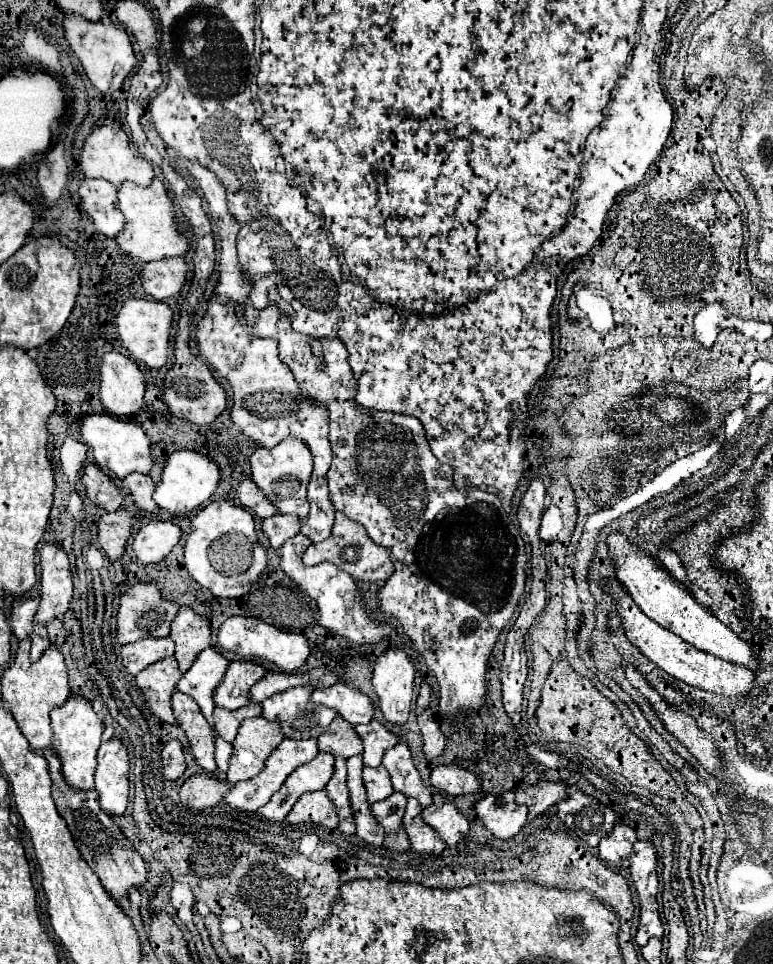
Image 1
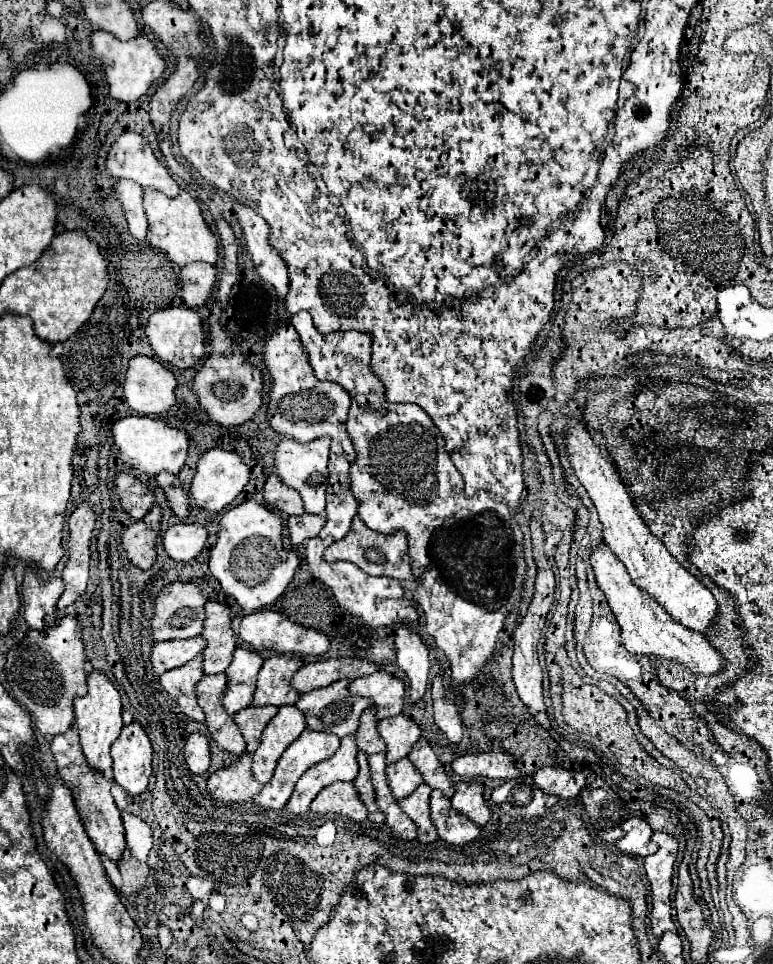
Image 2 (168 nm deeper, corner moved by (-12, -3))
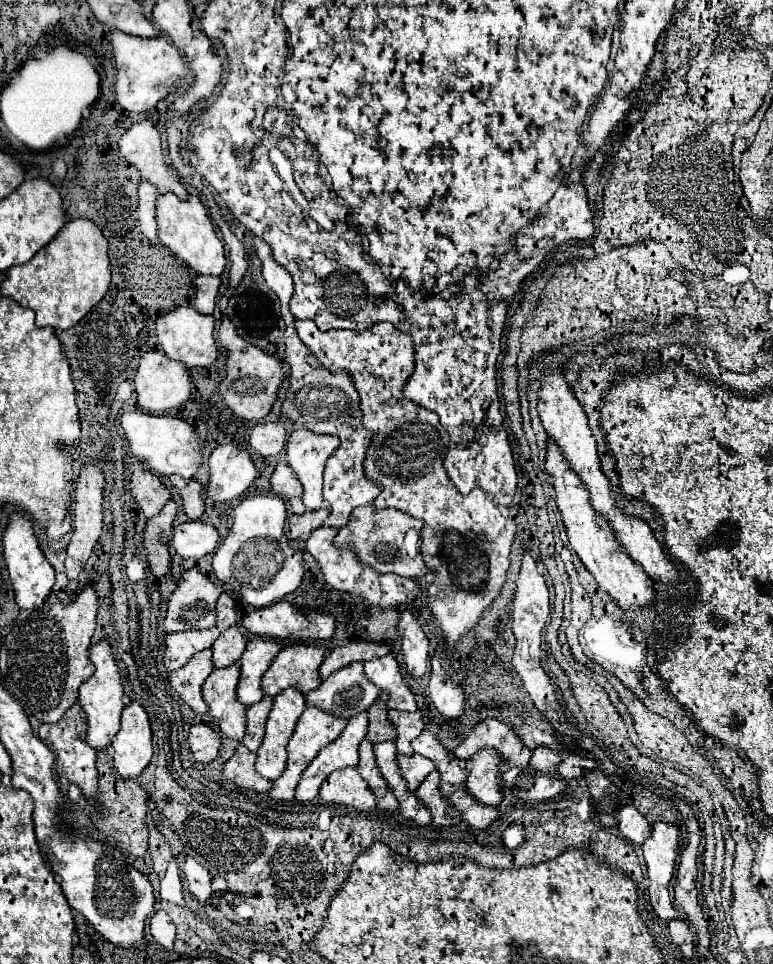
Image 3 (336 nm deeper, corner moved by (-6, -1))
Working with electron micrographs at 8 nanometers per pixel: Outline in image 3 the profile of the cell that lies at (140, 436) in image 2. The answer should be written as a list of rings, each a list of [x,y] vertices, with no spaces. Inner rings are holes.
[[[134,410],[134,412],[124,412],[122,418],[122,428],[126,432],[126,438],[130,442],[130,450],[148,464],[148,468],[158,474],[158,476],[170,476],[170,474],[180,474],[182,478],[194,478],[198,468],[202,466],[202,446],[200,438],[188,422],[174,418],[174,416],[154,416],[144,410]],[[150,436],[158,436],[152,446],[150,446]]]

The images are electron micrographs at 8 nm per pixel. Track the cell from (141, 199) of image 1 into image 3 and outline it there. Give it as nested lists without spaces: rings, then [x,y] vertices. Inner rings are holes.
[[[162,194],[156,202],[156,212],[158,212],[158,232],[160,232],[158,236],[164,246],[168,246],[198,274],[222,276],[226,266],[224,246],[218,240],[212,220],[198,196],[190,196],[188,200],[178,200],[174,194]]]

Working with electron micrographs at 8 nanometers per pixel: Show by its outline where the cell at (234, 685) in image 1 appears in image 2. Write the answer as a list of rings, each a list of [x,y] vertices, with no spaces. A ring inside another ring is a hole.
[[[296,656],[266,658],[258,672],[258,684],[252,696],[252,706],[294,704],[300,694],[290,688],[290,678],[300,666],[302,666],[302,660]]]

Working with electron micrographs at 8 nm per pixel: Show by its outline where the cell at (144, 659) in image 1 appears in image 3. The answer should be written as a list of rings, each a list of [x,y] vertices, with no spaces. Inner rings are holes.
[[[216,628],[168,634],[166,636],[166,656],[164,656],[166,668],[170,672],[174,672],[176,668],[182,668],[196,652],[210,648],[216,638],[218,638]]]

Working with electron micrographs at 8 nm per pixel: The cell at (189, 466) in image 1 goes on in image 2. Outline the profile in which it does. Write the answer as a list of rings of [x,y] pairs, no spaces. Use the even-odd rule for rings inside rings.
[[[212,448],[198,460],[188,498],[198,508],[206,508],[208,512],[220,512],[242,492],[242,488],[248,484],[248,478],[250,478],[250,468],[242,462],[242,458],[238,454],[226,452],[220,448]]]

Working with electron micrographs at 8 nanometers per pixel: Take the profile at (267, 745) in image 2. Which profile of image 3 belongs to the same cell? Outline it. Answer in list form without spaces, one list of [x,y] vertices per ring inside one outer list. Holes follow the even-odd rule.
[[[286,688],[274,698],[274,706],[266,722],[266,736],[258,750],[258,760],[256,760],[256,770],[264,778],[276,780],[284,774],[288,758],[286,746],[304,708],[306,700],[300,690]]]

